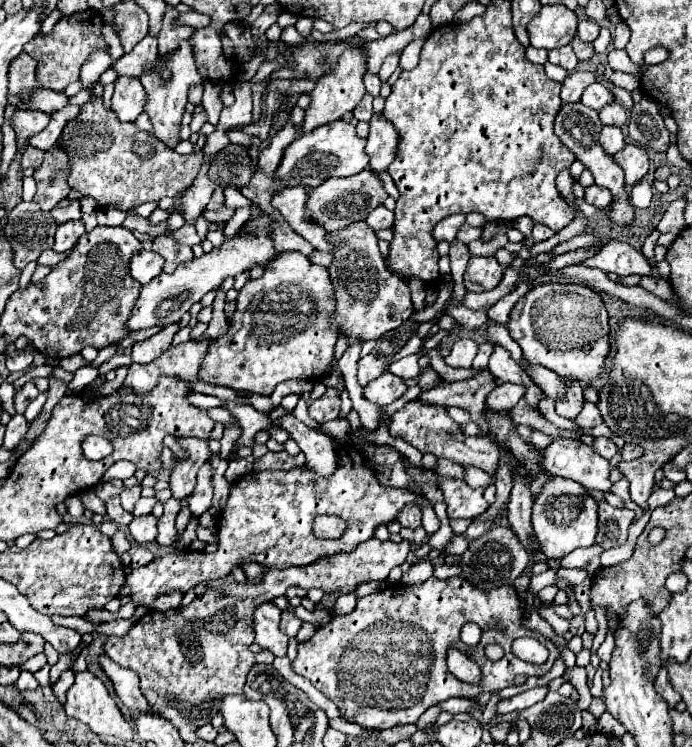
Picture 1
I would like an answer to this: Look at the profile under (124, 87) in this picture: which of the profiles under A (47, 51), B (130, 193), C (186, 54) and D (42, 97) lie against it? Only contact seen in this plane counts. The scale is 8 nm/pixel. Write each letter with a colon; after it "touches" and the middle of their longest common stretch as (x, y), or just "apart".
A: apart
B: touches (119, 118)
C: touches (145, 93)
D: apart

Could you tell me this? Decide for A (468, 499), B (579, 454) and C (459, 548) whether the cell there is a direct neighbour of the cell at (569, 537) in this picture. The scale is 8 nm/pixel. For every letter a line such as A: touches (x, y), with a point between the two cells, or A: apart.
A: apart
B: touches (572, 480)
C: apart

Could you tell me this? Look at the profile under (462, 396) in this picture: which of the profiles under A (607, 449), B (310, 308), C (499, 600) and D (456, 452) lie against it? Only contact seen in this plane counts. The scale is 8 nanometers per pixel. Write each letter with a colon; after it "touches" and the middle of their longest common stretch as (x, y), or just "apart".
A: apart
B: apart
C: apart
D: touches (431, 402)

